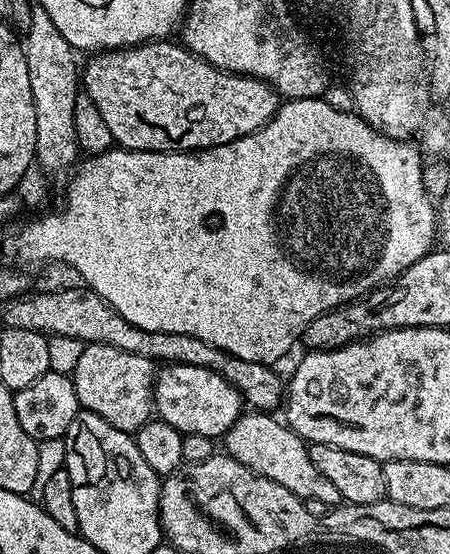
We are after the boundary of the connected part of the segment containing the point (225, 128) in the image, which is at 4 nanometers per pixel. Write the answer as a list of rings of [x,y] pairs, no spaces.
[[[156,40],[141,46],[95,52],[88,57],[91,59],[87,67],[82,67],[82,89],[89,100],[97,104],[109,127],[112,143],[125,150],[204,150],[217,144],[229,144],[241,136],[249,136],[254,130],[260,130],[278,112],[281,98],[268,82],[252,78],[250,74],[231,74],[227,70],[219,70],[178,41],[171,41]]]

